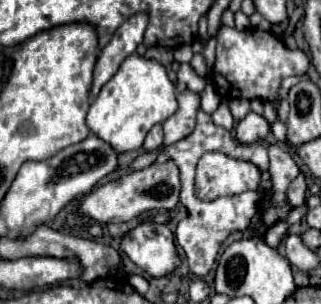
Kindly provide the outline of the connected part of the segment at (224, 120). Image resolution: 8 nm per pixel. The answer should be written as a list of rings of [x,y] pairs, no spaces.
[[[221,98],[221,104],[219,104],[219,108],[211,114],[211,118],[213,118],[213,122],[215,122],[217,126],[223,126],[223,128],[227,128],[227,130],[233,130],[235,120],[233,120],[233,116],[231,116],[231,112],[229,112],[229,100]]]

